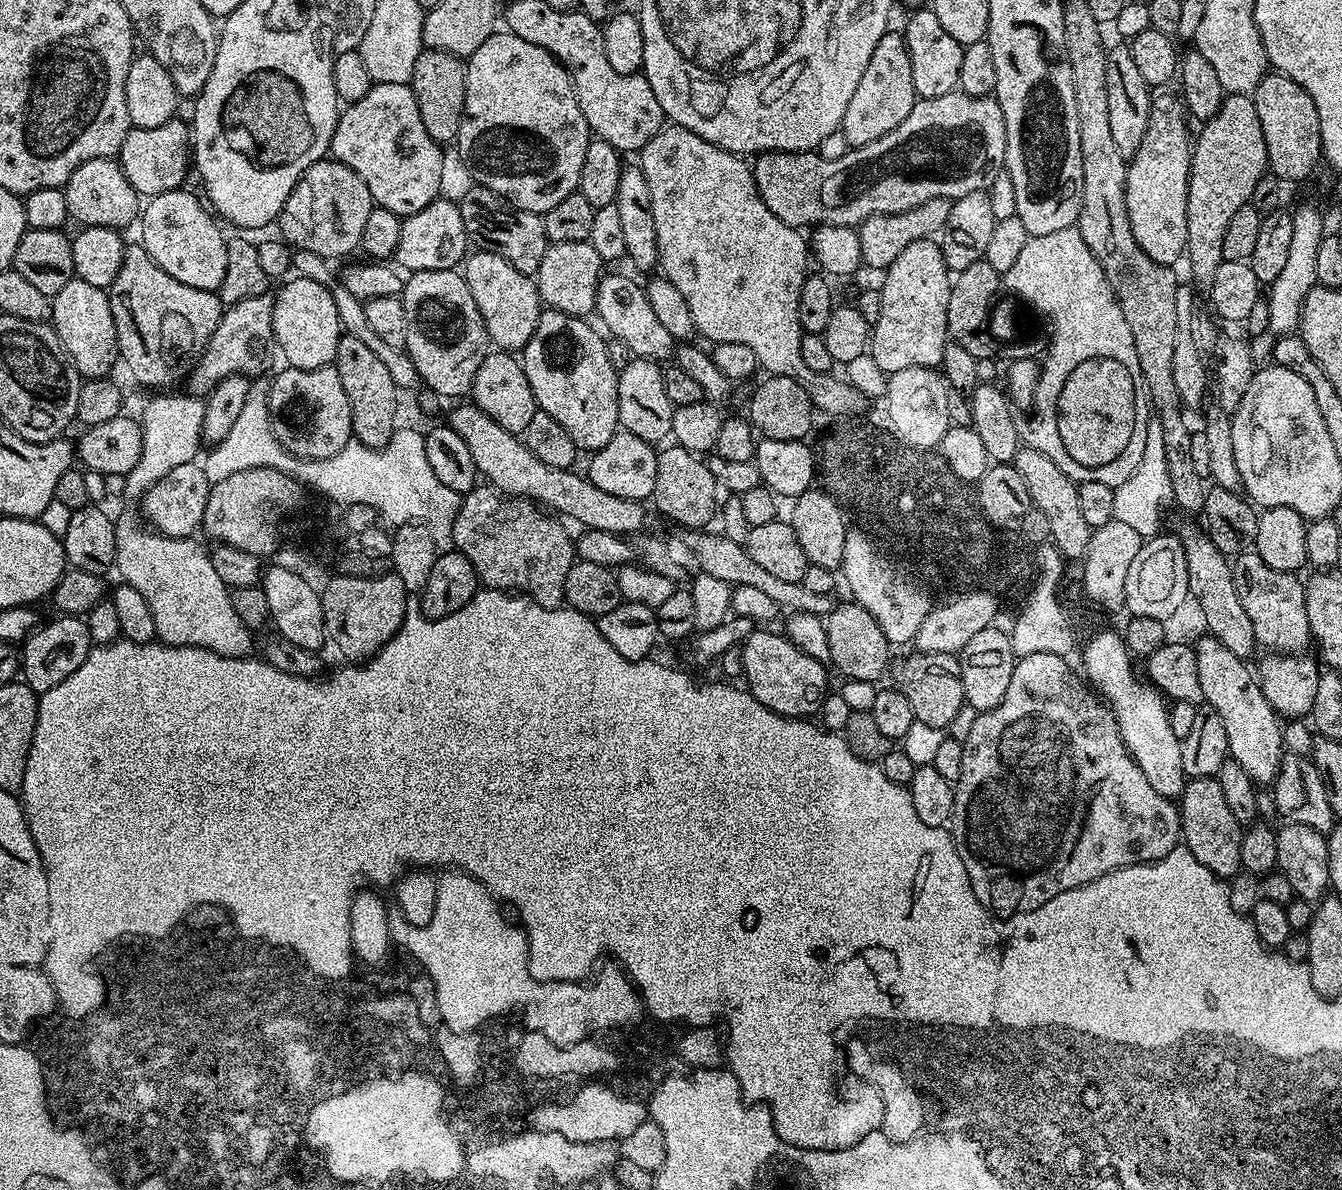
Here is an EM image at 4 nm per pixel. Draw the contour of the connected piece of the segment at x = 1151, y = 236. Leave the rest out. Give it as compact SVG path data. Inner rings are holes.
M1171 87L1155 89L1146 138L1142 138L1142 146L1127 161L1126 214L1130 216L1130 230L1134 230L1138 246L1142 246L1151 260L1169 266L1175 265L1175 260L1185 255L1188 246L1186 206L1192 149L1187 123L1183 99Z

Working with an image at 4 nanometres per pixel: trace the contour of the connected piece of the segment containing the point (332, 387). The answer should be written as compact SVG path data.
M335 365L302 370L281 367L282 370L268 384L268 409L272 429L279 438L284 432L290 434L287 447L295 456L307 460L330 458L353 439L350 398L342 387Z

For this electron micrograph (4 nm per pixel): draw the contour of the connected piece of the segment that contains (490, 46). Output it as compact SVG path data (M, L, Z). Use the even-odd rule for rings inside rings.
M496 30L472 56L467 57L464 77L464 117L454 148L460 151L479 187L489 188L514 208L541 214L558 206L562 198L579 189L590 129L582 114L582 106L578 106L568 69L555 56L534 42L526 42L526 38L518 38L513 32Z

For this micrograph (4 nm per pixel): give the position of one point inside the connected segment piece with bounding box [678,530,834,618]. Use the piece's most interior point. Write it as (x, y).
(717, 557)

